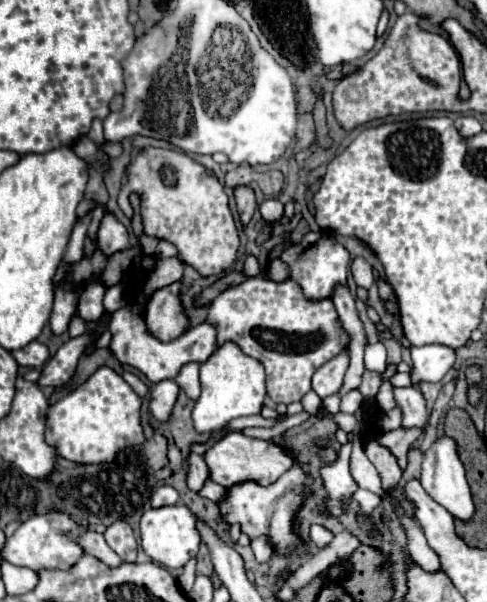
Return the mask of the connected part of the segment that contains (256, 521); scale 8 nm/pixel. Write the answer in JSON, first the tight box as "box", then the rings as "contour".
{"box":[218,463,310,553],"contour":[[[296,463],[290,471],[286,471],[286,475],[282,475],[282,479],[278,479],[278,483],[270,487],[258,487],[256,483],[242,483],[242,487],[230,487],[226,499],[218,503],[222,519],[228,523],[240,523],[242,531],[250,535],[250,539],[258,535],[270,535],[272,543],[288,553],[298,545],[296,535],[292,533],[292,523],[298,507],[302,505],[300,493],[308,483],[310,477],[302,469],[302,465]]]}

